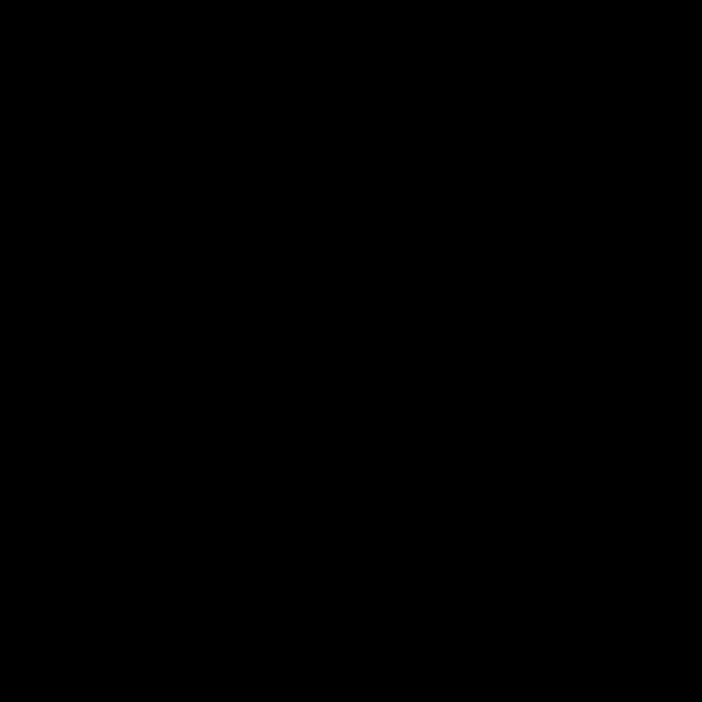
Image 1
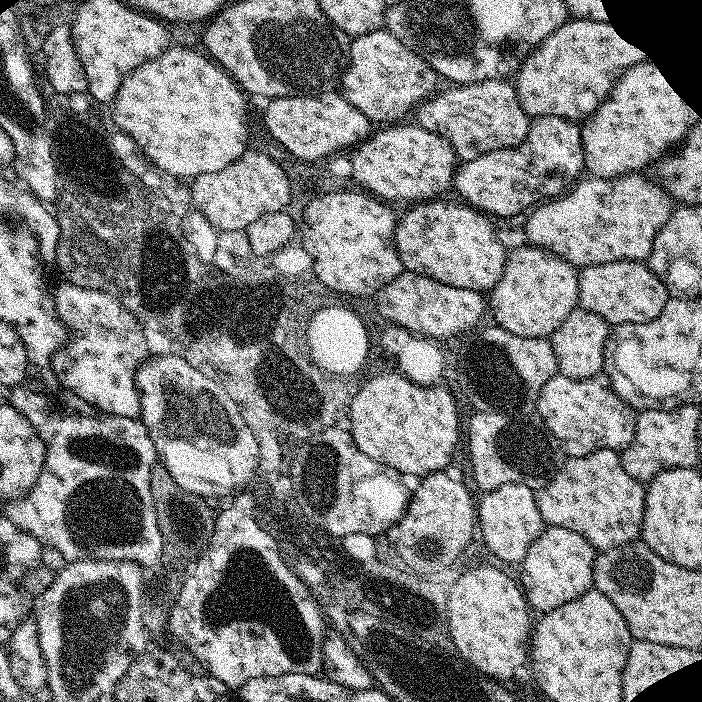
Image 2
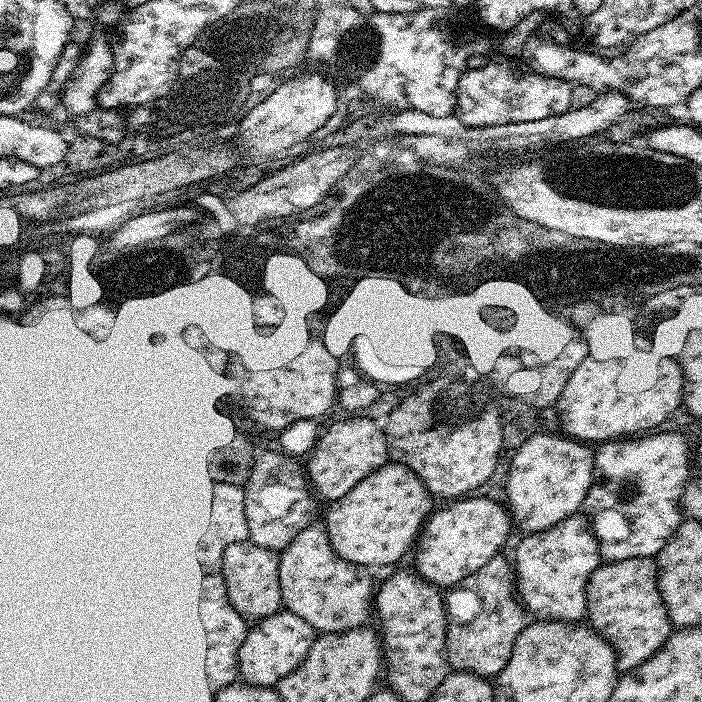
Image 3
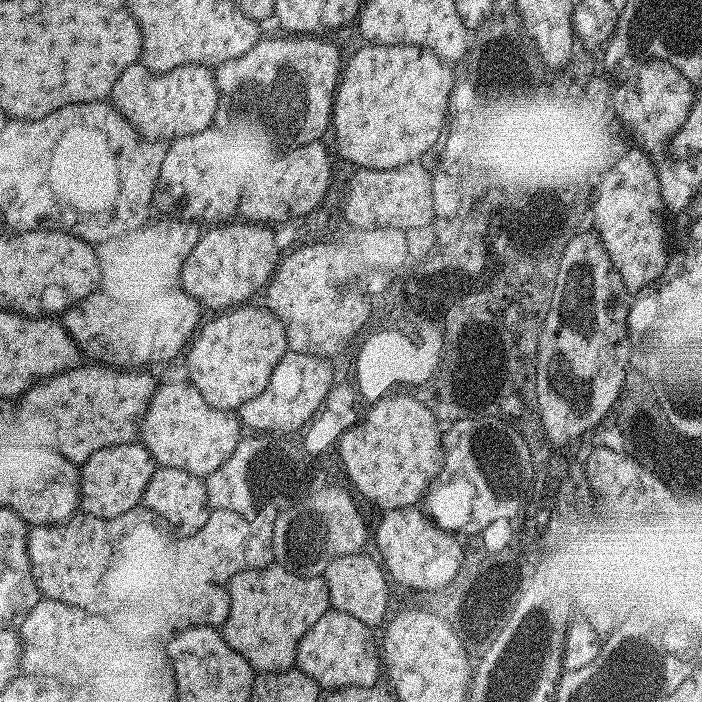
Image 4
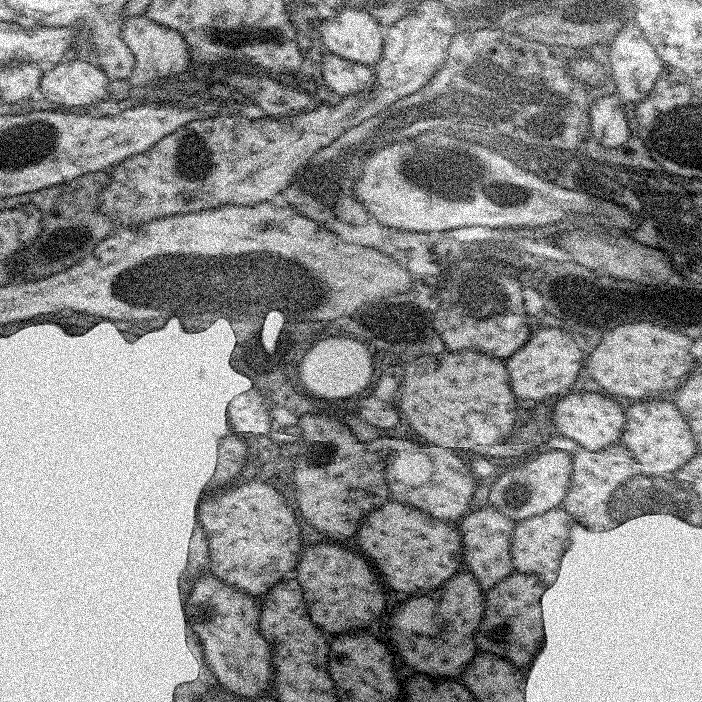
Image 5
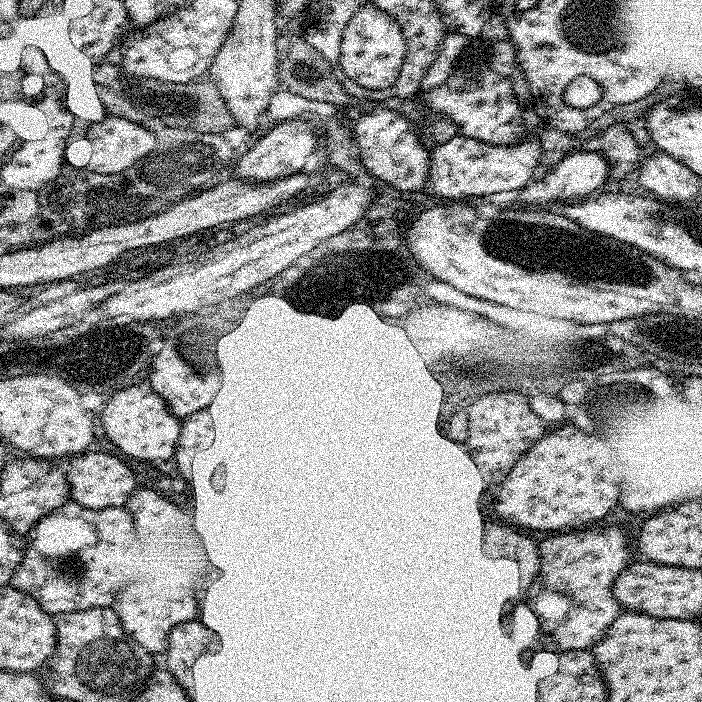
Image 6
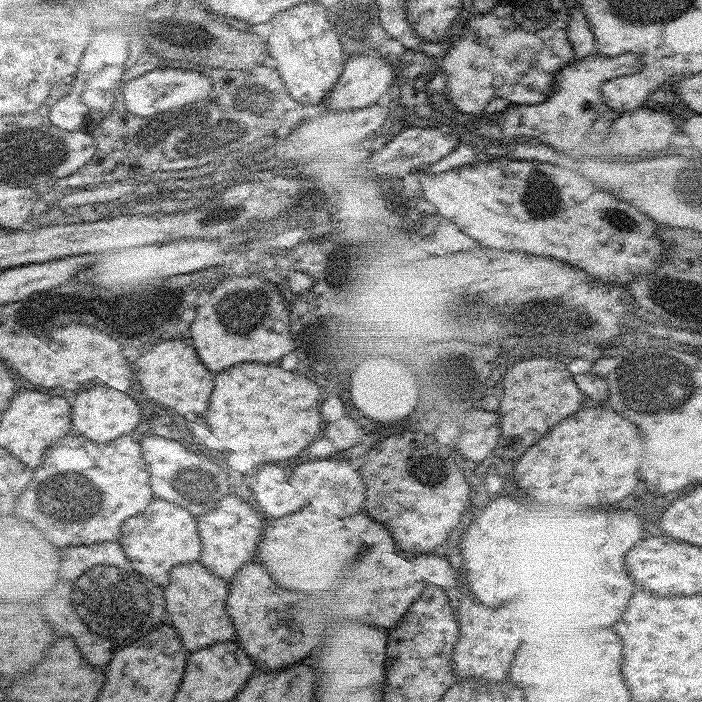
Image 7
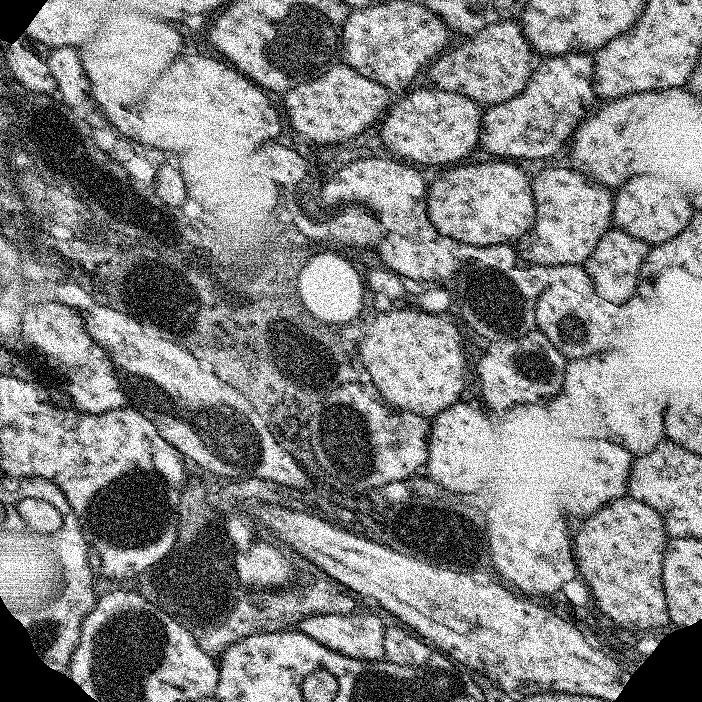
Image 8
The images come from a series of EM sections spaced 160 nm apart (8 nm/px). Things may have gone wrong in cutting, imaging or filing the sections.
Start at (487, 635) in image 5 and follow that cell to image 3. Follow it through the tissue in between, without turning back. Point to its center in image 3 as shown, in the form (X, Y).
(251, 574)

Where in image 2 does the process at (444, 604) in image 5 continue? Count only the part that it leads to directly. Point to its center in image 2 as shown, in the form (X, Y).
(538, 293)

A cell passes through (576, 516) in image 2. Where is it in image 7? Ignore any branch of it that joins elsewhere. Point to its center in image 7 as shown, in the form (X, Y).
(81, 493)

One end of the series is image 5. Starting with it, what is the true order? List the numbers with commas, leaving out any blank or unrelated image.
5, 7, 6, 3, 8, 4, 2

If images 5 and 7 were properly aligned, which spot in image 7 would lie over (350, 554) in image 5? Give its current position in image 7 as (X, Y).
(371, 560)

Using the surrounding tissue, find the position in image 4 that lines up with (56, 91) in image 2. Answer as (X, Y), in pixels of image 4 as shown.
(498, 12)

